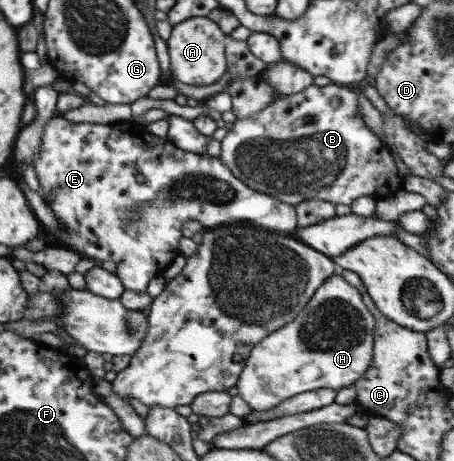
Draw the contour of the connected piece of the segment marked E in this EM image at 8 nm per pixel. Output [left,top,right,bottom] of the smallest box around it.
[32,116,296,292]

